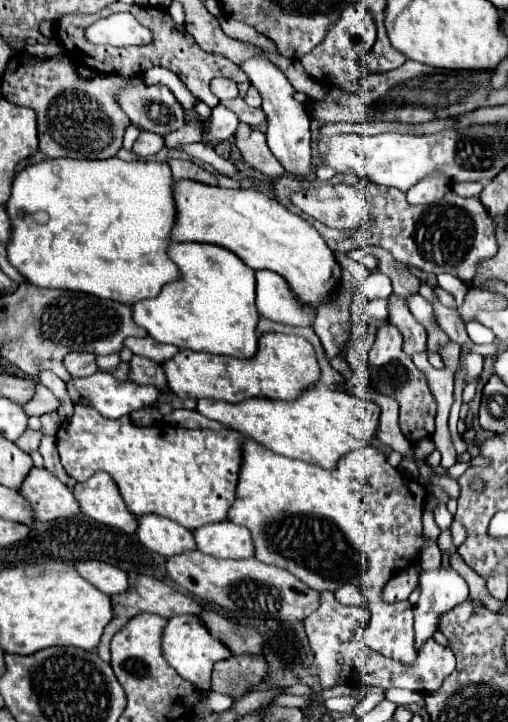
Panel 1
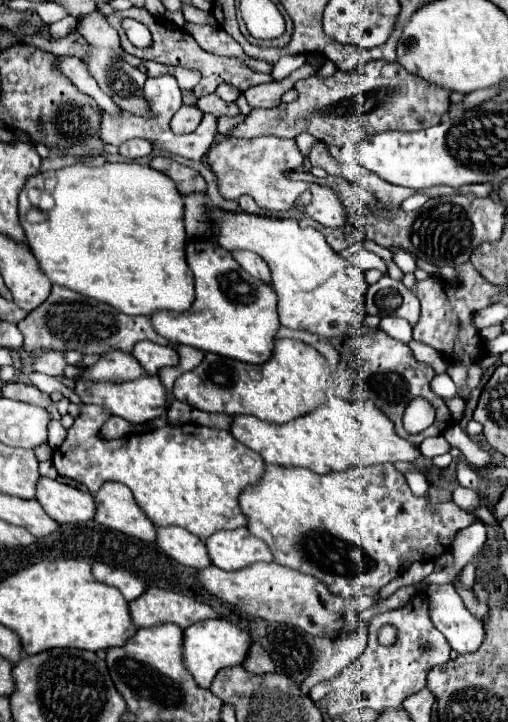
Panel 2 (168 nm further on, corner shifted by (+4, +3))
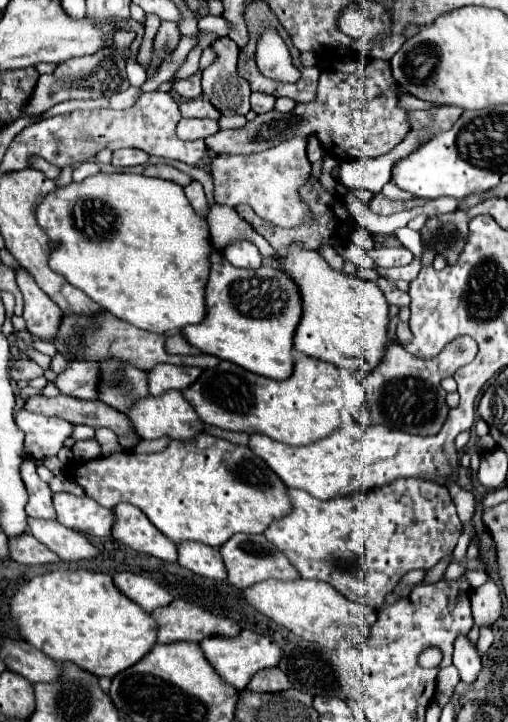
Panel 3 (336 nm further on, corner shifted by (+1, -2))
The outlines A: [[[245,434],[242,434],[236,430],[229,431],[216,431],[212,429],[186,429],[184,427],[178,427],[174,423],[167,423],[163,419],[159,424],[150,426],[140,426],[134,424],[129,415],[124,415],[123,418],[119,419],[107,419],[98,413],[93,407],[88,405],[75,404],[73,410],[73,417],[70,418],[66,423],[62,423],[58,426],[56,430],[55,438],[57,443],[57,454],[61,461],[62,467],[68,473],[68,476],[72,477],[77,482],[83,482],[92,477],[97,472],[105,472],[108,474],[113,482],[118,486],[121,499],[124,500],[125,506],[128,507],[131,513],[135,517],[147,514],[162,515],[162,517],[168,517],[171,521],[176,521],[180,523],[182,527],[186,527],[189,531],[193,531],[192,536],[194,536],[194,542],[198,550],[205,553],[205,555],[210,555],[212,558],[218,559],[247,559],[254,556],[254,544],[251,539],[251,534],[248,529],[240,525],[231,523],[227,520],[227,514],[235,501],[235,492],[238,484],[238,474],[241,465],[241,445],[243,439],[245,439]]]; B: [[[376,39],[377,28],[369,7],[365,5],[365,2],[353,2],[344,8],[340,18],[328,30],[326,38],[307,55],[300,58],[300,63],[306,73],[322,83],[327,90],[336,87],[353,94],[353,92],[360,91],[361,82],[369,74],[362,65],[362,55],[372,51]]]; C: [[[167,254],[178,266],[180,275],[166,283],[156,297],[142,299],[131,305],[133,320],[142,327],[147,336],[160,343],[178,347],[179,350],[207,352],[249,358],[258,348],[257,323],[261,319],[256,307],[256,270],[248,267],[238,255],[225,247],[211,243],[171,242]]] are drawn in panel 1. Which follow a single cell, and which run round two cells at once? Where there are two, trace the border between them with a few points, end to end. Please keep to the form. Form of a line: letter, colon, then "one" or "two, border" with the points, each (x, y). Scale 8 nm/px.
A: two, border (226, 520), (222, 519), (213, 523), (207, 522), (197, 527), (194, 531)
B: one
C: one

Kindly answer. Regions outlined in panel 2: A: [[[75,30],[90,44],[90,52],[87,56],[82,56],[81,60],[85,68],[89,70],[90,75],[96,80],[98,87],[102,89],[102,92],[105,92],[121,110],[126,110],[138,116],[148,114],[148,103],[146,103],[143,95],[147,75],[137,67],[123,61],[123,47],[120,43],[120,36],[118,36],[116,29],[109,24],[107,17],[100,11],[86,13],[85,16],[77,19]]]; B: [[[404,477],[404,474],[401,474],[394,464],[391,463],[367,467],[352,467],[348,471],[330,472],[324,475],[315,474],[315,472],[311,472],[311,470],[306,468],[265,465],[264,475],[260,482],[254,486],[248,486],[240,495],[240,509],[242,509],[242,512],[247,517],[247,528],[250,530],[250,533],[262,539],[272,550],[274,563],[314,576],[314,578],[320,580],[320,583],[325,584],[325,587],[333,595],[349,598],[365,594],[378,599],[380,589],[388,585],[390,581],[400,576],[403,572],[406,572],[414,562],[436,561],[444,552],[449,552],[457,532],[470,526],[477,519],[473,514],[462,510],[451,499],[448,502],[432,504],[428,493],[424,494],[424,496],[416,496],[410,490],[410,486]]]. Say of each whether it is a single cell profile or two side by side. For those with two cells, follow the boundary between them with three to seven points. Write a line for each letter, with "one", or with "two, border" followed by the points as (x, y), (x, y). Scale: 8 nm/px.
A: one
B: one

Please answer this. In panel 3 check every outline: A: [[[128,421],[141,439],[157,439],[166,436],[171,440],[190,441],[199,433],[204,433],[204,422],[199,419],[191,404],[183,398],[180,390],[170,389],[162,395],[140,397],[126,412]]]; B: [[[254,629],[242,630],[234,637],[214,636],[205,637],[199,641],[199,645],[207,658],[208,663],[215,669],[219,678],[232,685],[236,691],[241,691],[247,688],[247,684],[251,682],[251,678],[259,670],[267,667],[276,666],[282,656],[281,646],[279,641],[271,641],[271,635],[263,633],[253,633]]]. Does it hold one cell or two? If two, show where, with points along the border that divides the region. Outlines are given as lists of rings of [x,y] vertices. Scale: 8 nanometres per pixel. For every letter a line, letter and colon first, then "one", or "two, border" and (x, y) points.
A: one
B: one

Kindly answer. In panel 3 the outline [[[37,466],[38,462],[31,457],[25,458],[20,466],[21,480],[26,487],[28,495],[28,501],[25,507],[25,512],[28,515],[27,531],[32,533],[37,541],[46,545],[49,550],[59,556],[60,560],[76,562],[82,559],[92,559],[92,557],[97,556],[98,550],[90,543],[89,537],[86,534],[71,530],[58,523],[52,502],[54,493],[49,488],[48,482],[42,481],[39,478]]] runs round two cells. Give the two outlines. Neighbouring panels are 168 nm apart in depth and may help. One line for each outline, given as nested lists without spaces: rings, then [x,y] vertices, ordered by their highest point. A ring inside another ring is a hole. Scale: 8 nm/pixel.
[[[31,457],[25,458],[20,466],[20,476],[23,481],[28,501],[25,512],[29,517],[56,520],[55,508],[52,502],[52,493],[48,482],[42,481],[37,473],[38,462]]]
[[[27,516],[27,528],[37,541],[46,545],[60,560],[76,562],[97,556],[98,550],[86,534],[71,530],[57,520]]]

